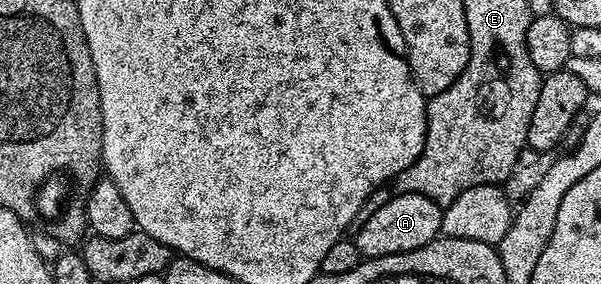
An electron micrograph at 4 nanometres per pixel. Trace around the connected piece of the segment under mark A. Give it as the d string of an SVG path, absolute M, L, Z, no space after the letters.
M395 193L388 204L384 204L384 208L379 208L373 216L368 216L364 228L357 230L352 241L356 248L360 248L363 259L412 252L416 248L424 248L424 244L434 241L442 234L442 213L443 207L428 200L428 196Z

